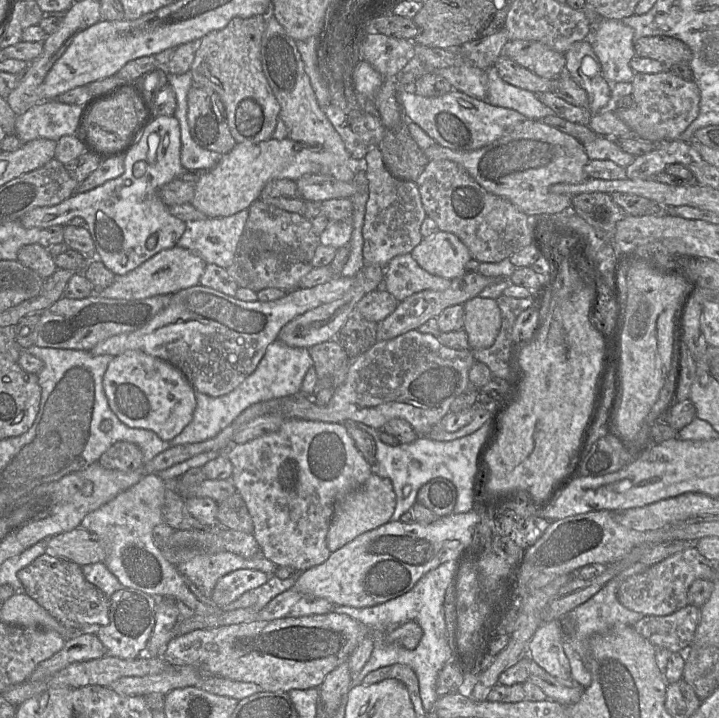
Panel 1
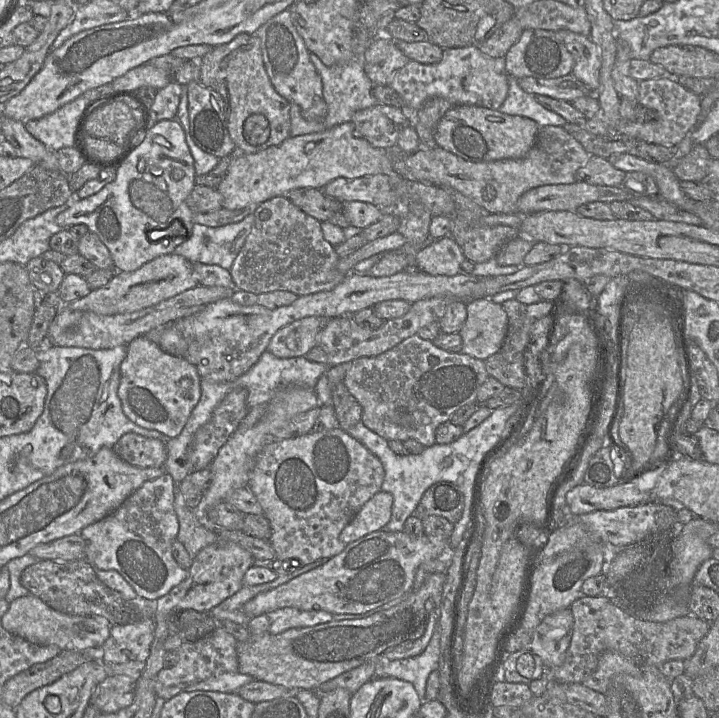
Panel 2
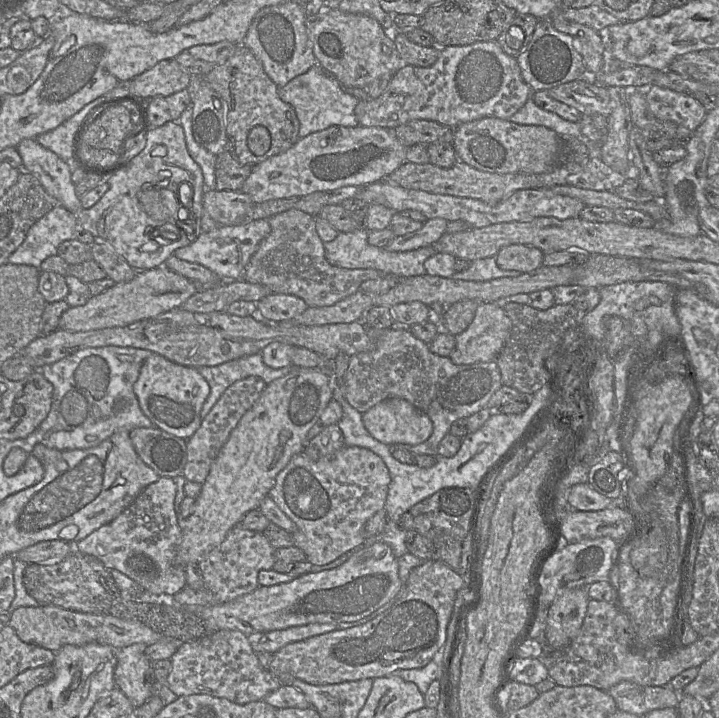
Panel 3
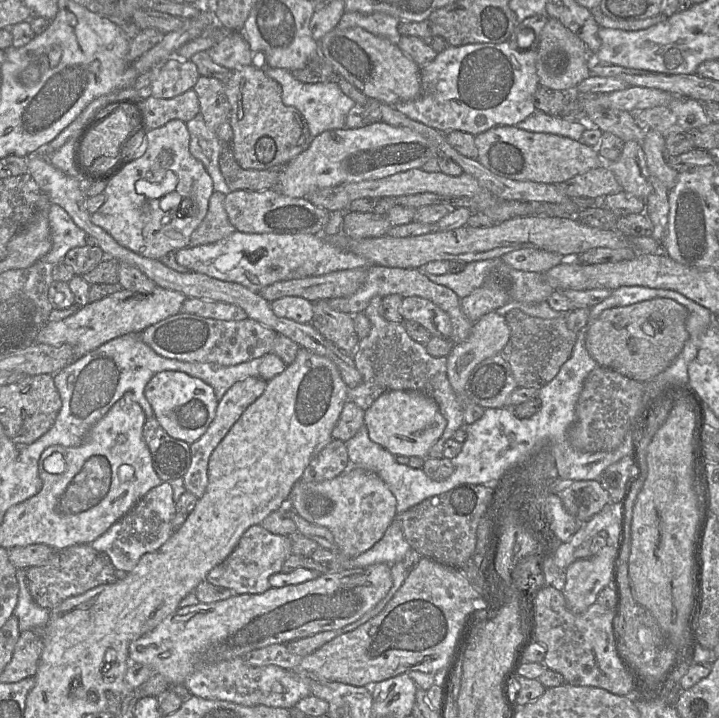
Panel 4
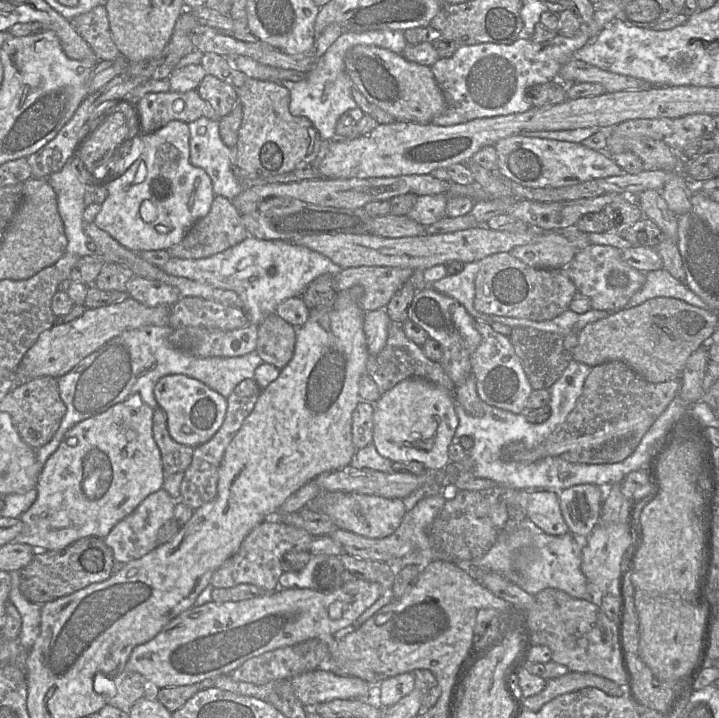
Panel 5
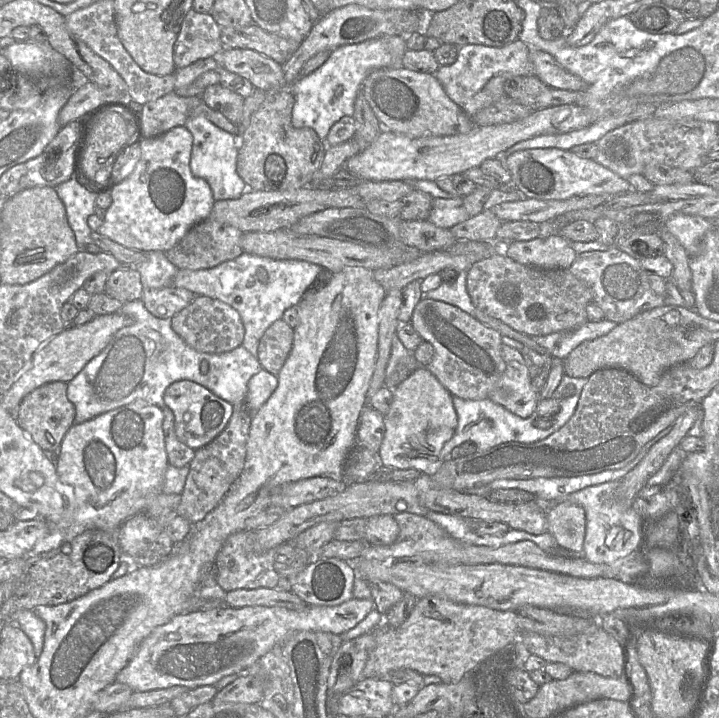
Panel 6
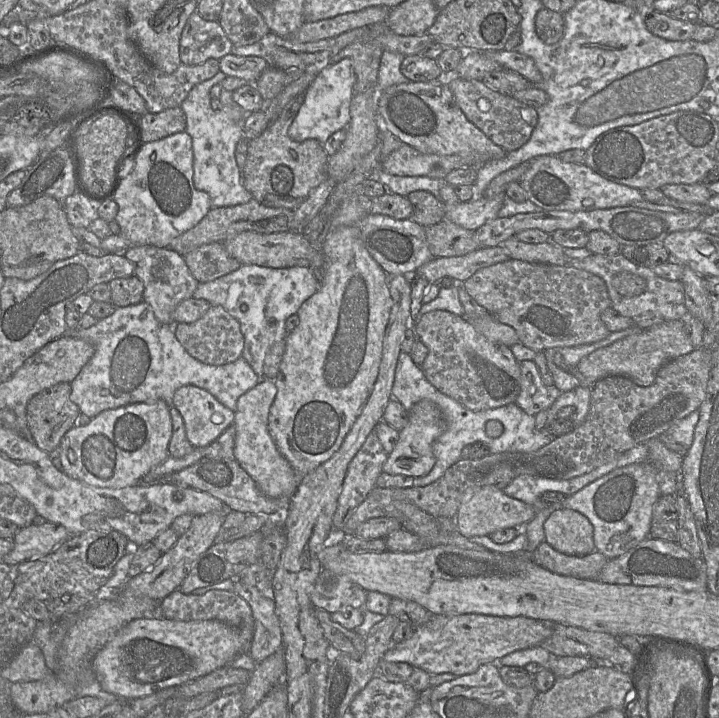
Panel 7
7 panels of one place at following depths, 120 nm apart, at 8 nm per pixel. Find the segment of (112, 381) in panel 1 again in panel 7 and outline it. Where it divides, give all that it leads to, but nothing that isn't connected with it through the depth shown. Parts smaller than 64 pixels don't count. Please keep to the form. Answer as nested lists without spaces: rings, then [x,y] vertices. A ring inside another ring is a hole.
[[[194,385],[177,389],[173,405],[182,415],[187,439],[194,448],[207,447],[234,424],[235,412]]]

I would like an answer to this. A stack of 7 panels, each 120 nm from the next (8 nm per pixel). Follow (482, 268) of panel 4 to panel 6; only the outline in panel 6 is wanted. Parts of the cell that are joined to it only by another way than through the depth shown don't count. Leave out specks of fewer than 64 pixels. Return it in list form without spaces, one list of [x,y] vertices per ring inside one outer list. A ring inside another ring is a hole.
[[[462,271],[458,274],[453,282],[442,282],[440,286],[429,291],[423,296],[445,302],[447,304],[458,307],[472,317],[475,317],[475,306],[467,292],[468,271]]]

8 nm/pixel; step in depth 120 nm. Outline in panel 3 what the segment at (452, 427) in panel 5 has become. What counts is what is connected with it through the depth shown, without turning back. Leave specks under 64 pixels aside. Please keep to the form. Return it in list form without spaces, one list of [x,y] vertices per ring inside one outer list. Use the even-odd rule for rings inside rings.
[[[400,398],[385,399],[362,413],[365,428],[388,446],[418,445],[432,434],[429,416]]]

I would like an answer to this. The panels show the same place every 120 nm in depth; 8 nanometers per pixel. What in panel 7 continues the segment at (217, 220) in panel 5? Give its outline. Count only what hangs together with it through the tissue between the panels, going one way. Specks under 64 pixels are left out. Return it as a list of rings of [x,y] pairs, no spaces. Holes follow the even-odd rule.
[[[223,242],[202,245],[185,254],[183,258],[199,283],[213,281],[236,271],[242,265],[229,255]]]

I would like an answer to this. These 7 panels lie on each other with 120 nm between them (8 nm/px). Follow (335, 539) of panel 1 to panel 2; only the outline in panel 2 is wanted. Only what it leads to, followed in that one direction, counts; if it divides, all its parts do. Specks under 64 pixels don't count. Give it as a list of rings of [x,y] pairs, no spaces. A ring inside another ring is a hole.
[[[380,490],[371,497],[341,531],[339,539],[349,544],[359,538],[382,530],[392,517],[393,496]]]

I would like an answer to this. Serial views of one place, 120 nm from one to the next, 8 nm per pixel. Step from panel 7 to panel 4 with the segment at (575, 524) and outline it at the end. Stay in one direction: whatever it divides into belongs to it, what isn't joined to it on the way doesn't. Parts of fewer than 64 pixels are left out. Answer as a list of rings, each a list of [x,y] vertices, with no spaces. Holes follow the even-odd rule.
[[[595,480],[574,481],[558,493],[565,509],[581,524],[599,513],[610,503],[610,497]]]

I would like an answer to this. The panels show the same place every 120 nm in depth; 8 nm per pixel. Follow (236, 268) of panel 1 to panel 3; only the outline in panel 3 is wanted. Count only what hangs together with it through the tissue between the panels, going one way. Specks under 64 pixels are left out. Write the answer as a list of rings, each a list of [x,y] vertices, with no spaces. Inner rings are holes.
[[[289,209],[275,214],[268,219],[270,233],[258,245],[245,267],[243,280],[248,283],[260,284],[270,288],[272,294],[295,295],[308,307],[332,306],[340,300],[360,290],[361,284],[370,279],[387,275],[375,269],[348,269],[334,266],[326,259],[324,242],[316,230],[315,217],[298,209]]]

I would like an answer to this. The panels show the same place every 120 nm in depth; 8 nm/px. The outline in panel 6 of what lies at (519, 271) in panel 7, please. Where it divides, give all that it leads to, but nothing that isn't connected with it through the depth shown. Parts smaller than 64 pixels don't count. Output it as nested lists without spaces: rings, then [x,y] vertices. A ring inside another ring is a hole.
[[[497,254],[475,262],[468,270],[467,292],[477,309],[527,335],[570,331],[589,319],[586,306],[594,301],[591,288],[568,269],[540,269]]]

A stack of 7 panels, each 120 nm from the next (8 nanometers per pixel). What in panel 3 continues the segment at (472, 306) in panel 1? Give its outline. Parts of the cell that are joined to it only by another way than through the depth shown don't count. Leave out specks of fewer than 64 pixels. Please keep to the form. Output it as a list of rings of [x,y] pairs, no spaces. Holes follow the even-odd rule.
[[[481,302],[470,325],[455,336],[456,346],[449,356],[451,361],[456,365],[470,365],[495,360],[507,342],[511,327],[504,308],[496,302]]]

